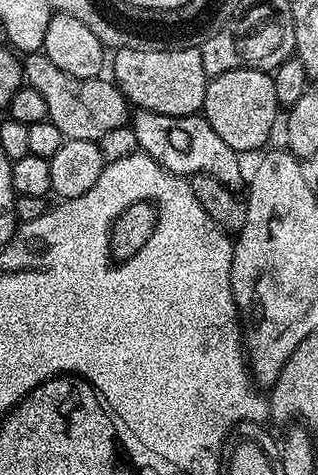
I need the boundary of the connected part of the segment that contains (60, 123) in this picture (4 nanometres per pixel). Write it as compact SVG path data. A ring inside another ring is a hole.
M28 52L22 60L26 84L35 89L47 102L49 119L58 126L66 139L98 141L111 129L126 126L131 119L131 104L117 84L105 77L79 79L52 64L44 52Z

